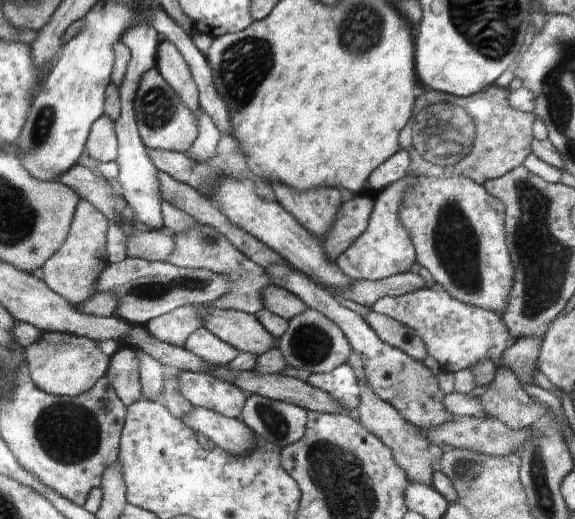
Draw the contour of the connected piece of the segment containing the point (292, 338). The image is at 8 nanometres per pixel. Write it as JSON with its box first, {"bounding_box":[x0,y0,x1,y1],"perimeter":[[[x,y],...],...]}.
{"bounding_box":[276,308,352,373],"perimeter":[[[307,308],[303,314],[297,314],[287,320],[287,330],[277,340],[276,346],[283,354],[287,366],[297,370],[313,373],[329,373],[331,370],[347,363],[352,352],[349,340],[341,332],[335,322],[331,322],[323,314]]]}

